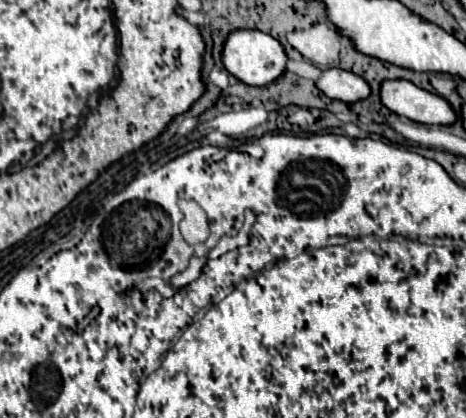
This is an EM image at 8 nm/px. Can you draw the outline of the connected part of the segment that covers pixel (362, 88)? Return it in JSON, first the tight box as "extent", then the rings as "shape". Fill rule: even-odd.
{"extent":[316,69,370,103],"shape":[[[344,69],[324,71],[324,75],[316,81],[316,87],[330,99],[344,103],[356,103],[370,95],[370,85],[362,77]]]}

